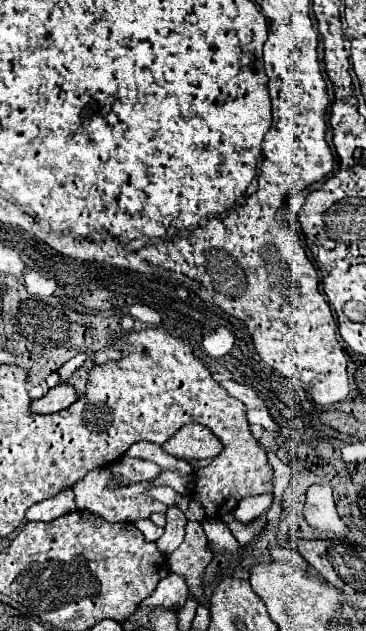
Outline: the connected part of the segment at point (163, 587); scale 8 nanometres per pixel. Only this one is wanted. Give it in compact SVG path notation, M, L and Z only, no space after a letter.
M171 573L167 579L163 579L157 585L157 589L149 597L143 599L143 603L139 603L139 609L163 605L163 607L178 610L185 605L187 597L189 597L189 591L187 591L185 579L181 575Z

